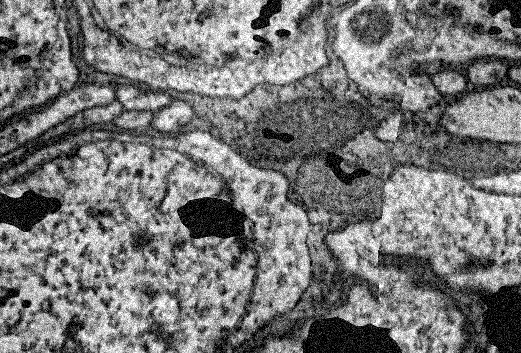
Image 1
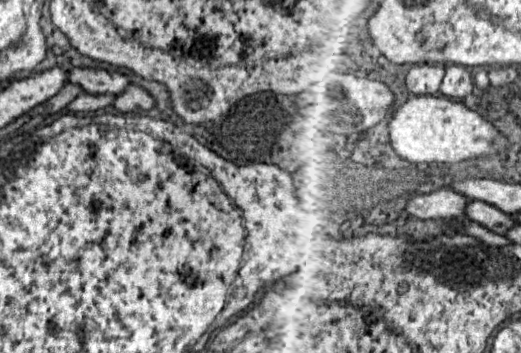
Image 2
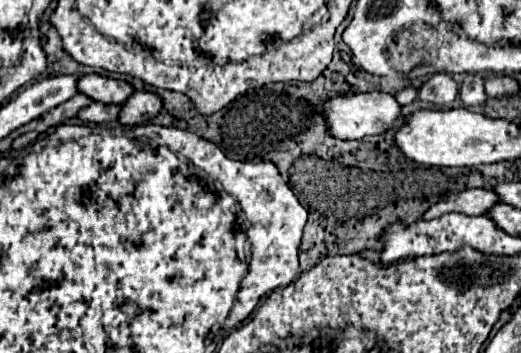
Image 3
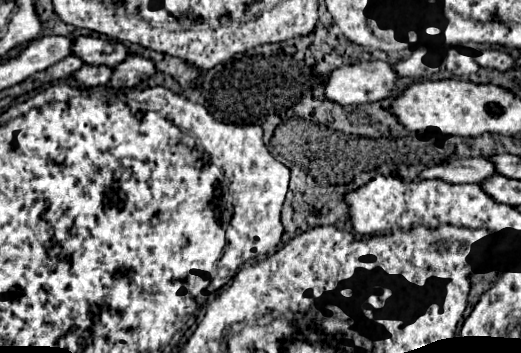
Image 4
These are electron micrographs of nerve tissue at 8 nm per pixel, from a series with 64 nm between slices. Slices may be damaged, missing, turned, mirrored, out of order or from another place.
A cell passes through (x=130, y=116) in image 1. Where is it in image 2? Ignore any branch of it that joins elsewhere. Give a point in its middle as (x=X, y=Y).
(x=85, y=103)

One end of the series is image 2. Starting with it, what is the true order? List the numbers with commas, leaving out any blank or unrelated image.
2, 3, 4, 1

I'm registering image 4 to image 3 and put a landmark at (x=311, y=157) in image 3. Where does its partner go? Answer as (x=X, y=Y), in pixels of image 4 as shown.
(x=294, y=125)

